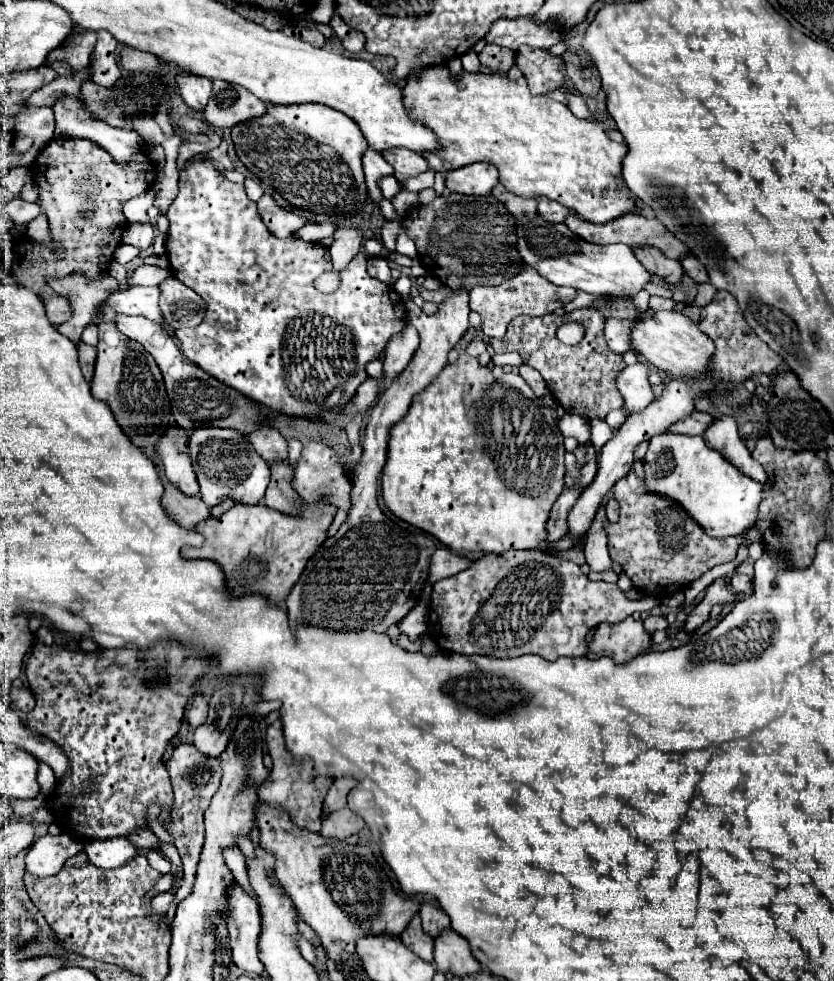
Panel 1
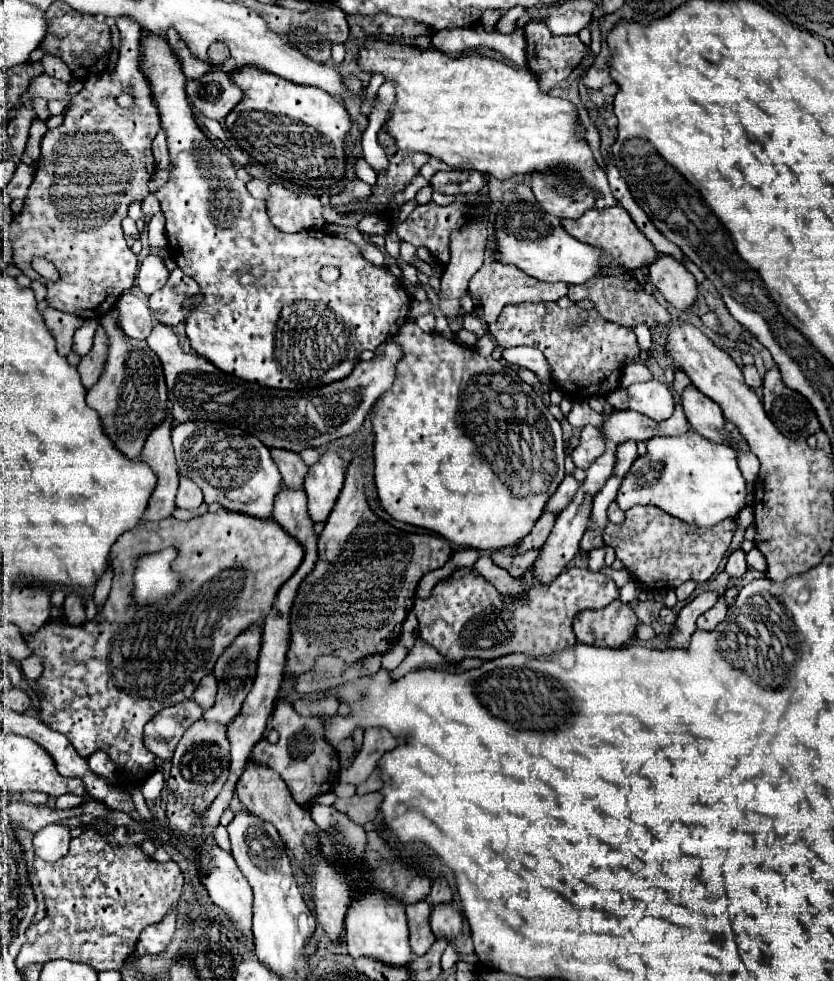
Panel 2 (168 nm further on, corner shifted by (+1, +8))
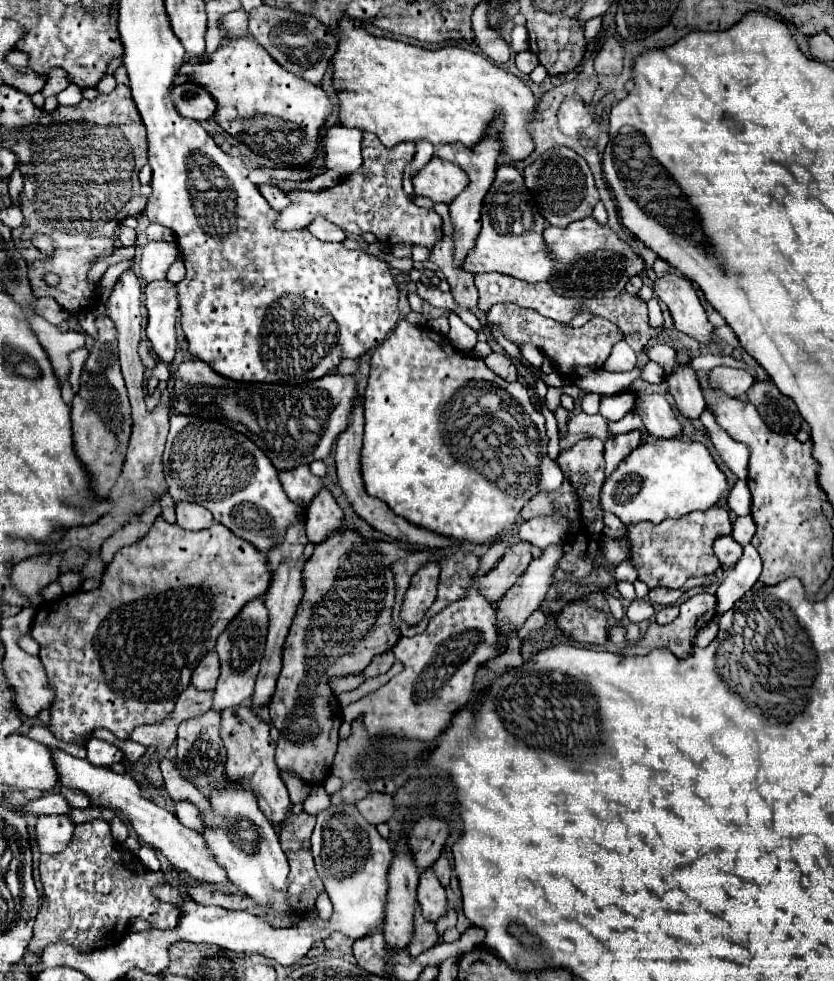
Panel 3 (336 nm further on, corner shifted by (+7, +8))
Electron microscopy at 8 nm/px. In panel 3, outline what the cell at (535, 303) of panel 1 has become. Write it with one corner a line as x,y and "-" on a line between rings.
479,273
475,277
475,285
479,289
479,309
481,311
489,311
495,303
515,303
519,307
533,309
541,313
543,317
551,317
559,323
569,323
575,317
577,307
579,307
579,299
557,297
557,293
553,293
549,283
525,283
525,281
513,279
503,273

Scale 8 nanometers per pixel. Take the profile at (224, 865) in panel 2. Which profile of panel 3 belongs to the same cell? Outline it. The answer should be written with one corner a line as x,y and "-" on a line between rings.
51,749
51,753
53,753
53,761
55,761
55,767
57,767
57,773
59,773
63,785
77,787
77,789
89,793
95,807
109,807
109,809
117,811
121,817
129,819
133,829
137,831
139,839
143,843
147,843
149,847
161,851
173,863
175,869
187,873
189,877
193,877
197,881
205,881
207,885
229,887
229,879
225,877
225,869
219,869
219,865
213,863
213,859
209,857
209,849
205,849
203,837
199,833
195,833
193,829
181,825
173,813
165,811
163,807
155,805
153,801
143,799
137,781
133,781
127,773
117,775
111,769
95,767
89,761
71,757
59,749

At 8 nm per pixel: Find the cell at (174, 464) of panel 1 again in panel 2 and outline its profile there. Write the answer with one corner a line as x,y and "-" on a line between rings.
179,475
179,491
177,491
177,507
181,509
197,509
203,503
203,493
185,475

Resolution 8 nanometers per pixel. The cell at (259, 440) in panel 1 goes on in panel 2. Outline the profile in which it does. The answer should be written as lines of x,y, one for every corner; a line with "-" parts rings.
269,449
271,451
271,459
275,461
275,465
281,471
283,483
291,489
295,487
303,487
303,477
307,475
307,465
303,463
303,459
287,449

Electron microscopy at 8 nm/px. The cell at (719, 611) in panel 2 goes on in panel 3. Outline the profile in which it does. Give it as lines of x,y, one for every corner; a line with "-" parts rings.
713,619
709,625
705,625
705,627
699,631
699,635
695,637
695,645
697,645
697,647
707,647
707,645
715,639
715,635
717,635
717,623
715,623
715,619

